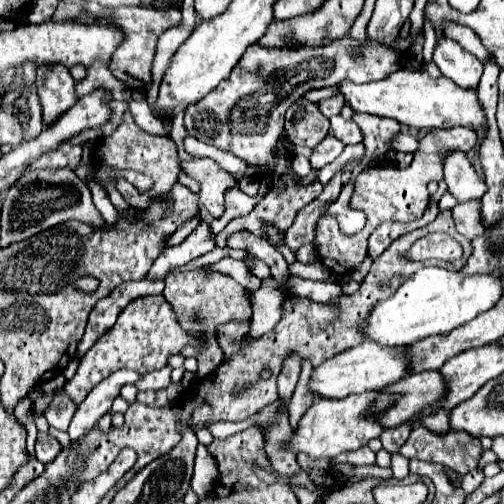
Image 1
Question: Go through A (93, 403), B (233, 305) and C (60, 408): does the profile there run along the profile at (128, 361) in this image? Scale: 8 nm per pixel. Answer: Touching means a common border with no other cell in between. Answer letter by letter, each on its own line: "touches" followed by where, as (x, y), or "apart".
A: touches (106, 378)
B: touches (173, 313)
C: touches (69, 396)

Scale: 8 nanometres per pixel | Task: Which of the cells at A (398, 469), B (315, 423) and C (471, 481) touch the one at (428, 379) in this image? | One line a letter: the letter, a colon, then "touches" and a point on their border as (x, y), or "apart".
A: apart
B: touches (381, 411)
C: apart

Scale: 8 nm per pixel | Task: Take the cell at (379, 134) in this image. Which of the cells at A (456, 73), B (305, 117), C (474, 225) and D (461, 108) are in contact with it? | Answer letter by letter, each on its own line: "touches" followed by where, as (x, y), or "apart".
A: apart
B: apart
C: apart
D: touches (381, 116)

